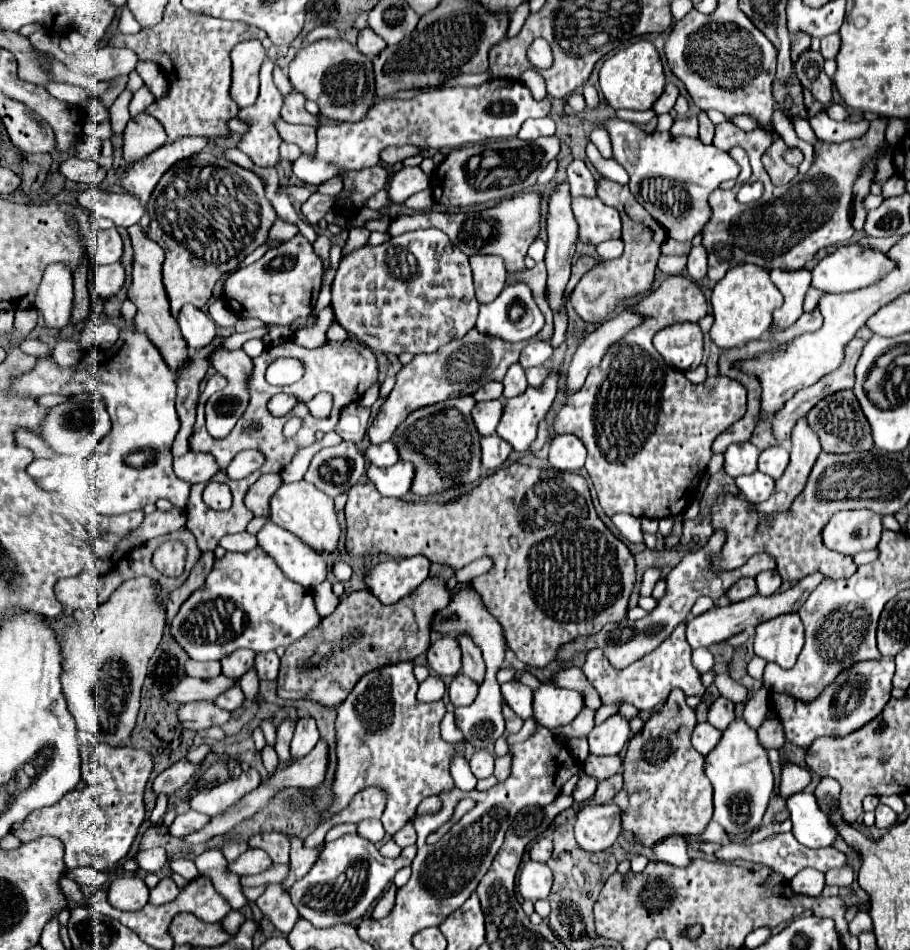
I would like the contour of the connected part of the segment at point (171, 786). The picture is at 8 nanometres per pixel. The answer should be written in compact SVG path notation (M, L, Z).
M180 759L178 763L170 765L166 771L162 771L152 785L152 791L156 795L172 795L176 789L184 787L186 783L190 783L192 779L196 779L196 775L200 773L198 765L188 763L186 759Z

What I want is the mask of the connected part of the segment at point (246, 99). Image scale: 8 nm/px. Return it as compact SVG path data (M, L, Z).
M242 41L232 49L232 85L230 97L240 109L250 107L258 95L258 71L266 51L260 41Z

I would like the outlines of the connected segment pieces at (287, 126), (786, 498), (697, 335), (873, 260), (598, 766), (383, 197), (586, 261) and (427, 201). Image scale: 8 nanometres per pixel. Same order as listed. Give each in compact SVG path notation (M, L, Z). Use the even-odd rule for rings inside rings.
M282 119L276 123L276 127L278 127L280 137L288 143L296 143L302 149L304 155L314 155L316 153L316 141L314 141L316 129L314 127L292 125L292 123L286 123Z
M800 419L792 431L792 449L790 449L790 465L784 475L776 481L774 495L764 503L756 503L756 511L764 517L778 515L780 511L788 511L792 501L804 491L804 483L820 455L820 443L816 433L808 427L806 419Z
M674 323L660 329L654 337L656 351L664 361L678 369L696 369L702 361L702 333L696 323Z
M854 243L854 245L838 247L834 253L818 261L818 265L812 269L812 287L824 293L848 293L854 289L868 287L870 283L876 283L882 275L892 271L892 267L894 263L884 253Z
M588 755L588 759L582 763L584 767L584 773L590 775L590 777L596 777L598 781L600 779L608 779L616 773L620 773L622 769L622 761L620 757L596 757L596 755Z
M386 189L378 191L376 195L372 195L370 201L366 203L366 207L370 207L370 209L382 209L382 207L386 207L386 205L392 205L392 201L388 199L388 191L386 191Z
M578 257L578 259L572 263L572 277L570 277L570 281L568 281L566 295L574 289L574 285L580 281L580 277L582 277L586 271L590 271L594 265L596 265L596 259L592 259L592 257Z
M424 189L424 191L416 193L416 195L412 195L412 197L406 201L406 207L414 209L414 211L428 211L428 209L432 207L432 203L434 203L434 199L432 199L430 189Z

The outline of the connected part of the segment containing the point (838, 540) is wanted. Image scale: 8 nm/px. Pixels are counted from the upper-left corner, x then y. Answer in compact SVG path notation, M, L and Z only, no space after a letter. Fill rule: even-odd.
M838 511L822 531L828 549L842 555L876 549L882 535L882 517L874 511Z

